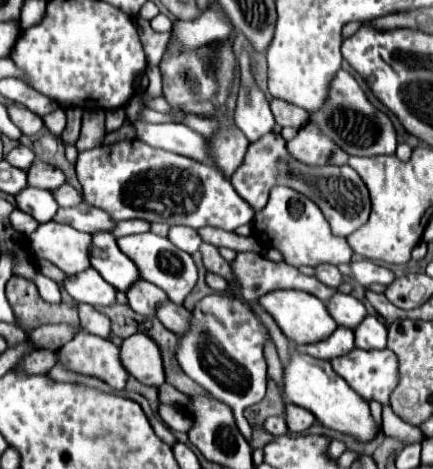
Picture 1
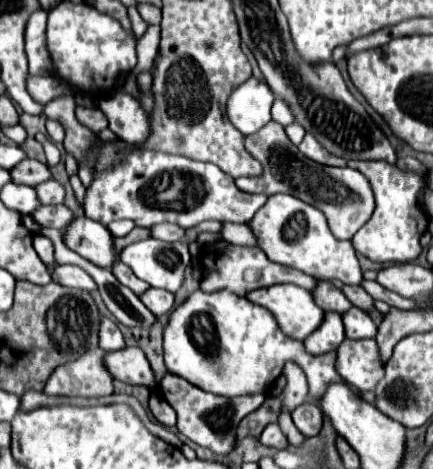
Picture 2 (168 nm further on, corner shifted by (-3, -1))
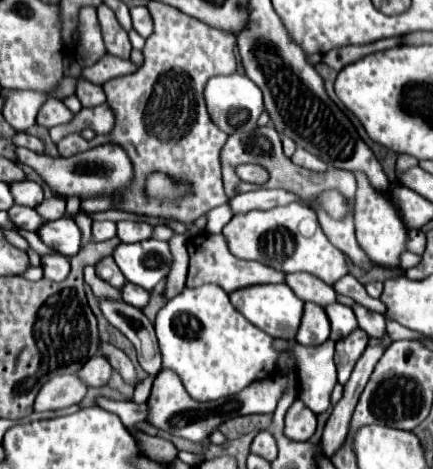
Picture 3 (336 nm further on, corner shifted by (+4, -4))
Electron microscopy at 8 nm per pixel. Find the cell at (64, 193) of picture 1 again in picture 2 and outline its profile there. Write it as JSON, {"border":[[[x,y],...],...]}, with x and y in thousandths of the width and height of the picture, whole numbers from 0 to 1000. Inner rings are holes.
{"border":[[[111,384],[92,397],[83,397],[83,405],[88,405],[88,422],[97,435],[143,435],[152,422],[148,397],[129,384]]]}

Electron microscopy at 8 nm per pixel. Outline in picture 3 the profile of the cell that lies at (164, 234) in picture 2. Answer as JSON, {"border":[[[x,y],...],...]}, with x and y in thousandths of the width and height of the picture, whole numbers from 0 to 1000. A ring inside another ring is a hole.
{"border":[[[275,471],[270,475],[270,510],[279,518],[316,518],[330,510],[344,510],[353,497],[353,484],[344,475],[326,471]]]}

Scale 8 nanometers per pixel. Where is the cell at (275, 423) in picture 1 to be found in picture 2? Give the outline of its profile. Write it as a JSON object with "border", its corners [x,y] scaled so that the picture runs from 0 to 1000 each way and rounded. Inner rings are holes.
{"border":[[[633,900],[633,904],[619,904],[619,908],[610,913],[610,921],[600,925],[600,942],[605,942],[610,951],[628,951],[628,955],[642,955],[642,959],[651,959],[651,955],[665,951],[661,930],[656,930],[656,921],[647,917],[647,908],[642,908],[637,900]]]}

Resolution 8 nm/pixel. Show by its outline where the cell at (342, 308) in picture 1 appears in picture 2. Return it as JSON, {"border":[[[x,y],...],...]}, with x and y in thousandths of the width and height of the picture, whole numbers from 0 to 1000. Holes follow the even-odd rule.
{"border":[[[753,597],[734,601],[734,610],[730,610],[730,618],[725,618],[721,627],[725,627],[730,648],[734,648],[744,661],[753,661],[753,665],[799,670],[799,665],[813,657],[808,640],[804,640],[776,610],[767,610],[767,606],[753,601]]]}

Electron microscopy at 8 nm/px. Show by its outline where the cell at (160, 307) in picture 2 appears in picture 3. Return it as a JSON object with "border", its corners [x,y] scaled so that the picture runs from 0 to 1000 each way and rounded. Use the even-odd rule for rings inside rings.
{"border":[[[289,603],[279,612],[279,638],[307,655],[330,655],[339,642],[344,642],[344,625],[335,616],[326,616],[321,608],[307,608],[307,603]]]}

